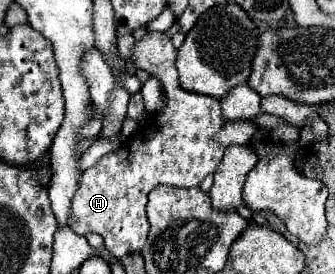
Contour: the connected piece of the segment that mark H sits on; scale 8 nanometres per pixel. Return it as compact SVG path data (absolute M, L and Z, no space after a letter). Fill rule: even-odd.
M148 32L134 44L128 60L138 70L144 70L162 82L168 96L168 106L162 114L154 114L152 122L146 127L141 126L116 152L104 156L82 174L68 218L68 226L76 234L100 234L104 238L106 250L116 258L140 252L144 246L148 234L146 202L150 190L160 184L192 188L214 172L216 164L220 162L222 148L216 146L212 138L224 126L218 100L182 90L174 66L176 48L172 46L170 36L164 32Z

